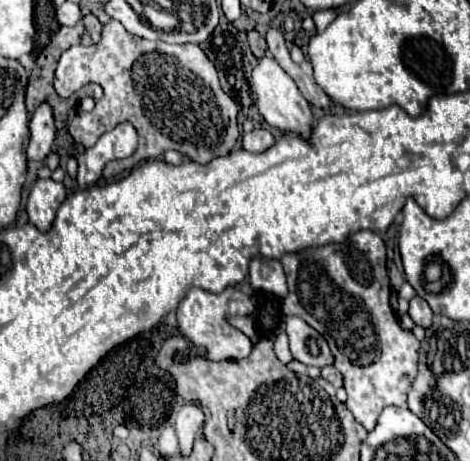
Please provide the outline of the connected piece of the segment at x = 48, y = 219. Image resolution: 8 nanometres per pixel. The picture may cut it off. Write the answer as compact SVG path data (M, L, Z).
M52 178L36 180L36 184L30 190L28 204L26 204L30 222L42 232L50 230L54 216L60 204L64 202L64 198L66 198L66 188L62 182L54 182Z

